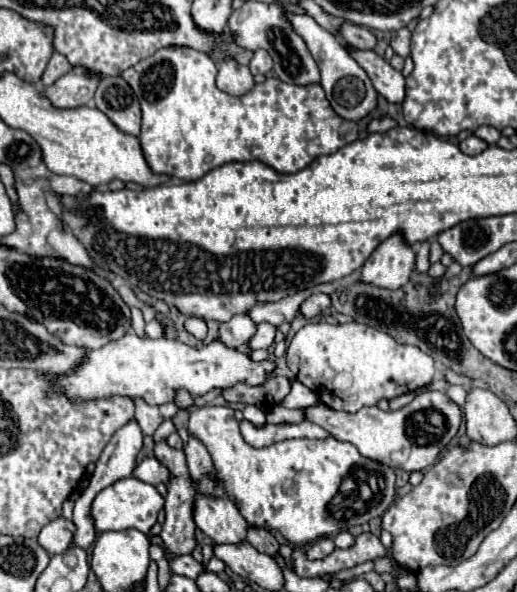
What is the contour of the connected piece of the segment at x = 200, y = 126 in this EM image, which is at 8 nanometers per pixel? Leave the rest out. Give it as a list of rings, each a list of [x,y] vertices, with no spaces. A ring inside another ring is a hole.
[[[163,47],[155,51],[155,55],[141,59],[135,67],[129,67],[121,73],[121,77],[131,85],[141,101],[143,123],[139,143],[153,173],[177,177],[183,181],[195,181],[223,163],[255,159],[279,173],[295,173],[311,163],[311,159],[329,155],[331,151],[343,147],[343,143],[353,141],[353,121],[345,121],[335,115],[321,85],[295,87],[273,77],[265,79],[263,83],[255,83],[249,93],[233,97],[215,87],[215,73],[217,67],[211,57],[189,47]]]

